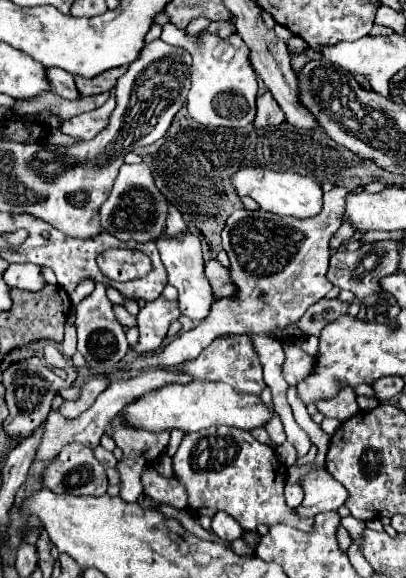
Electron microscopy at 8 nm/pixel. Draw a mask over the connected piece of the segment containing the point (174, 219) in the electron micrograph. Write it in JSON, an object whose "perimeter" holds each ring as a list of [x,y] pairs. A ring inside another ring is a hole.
{"perimeter":[[[170,202],[170,208],[168,208],[168,218],[166,218],[166,228],[168,228],[168,234],[178,234],[182,230],[186,230],[186,224],[180,216],[180,212],[176,210],[176,206]]]}

